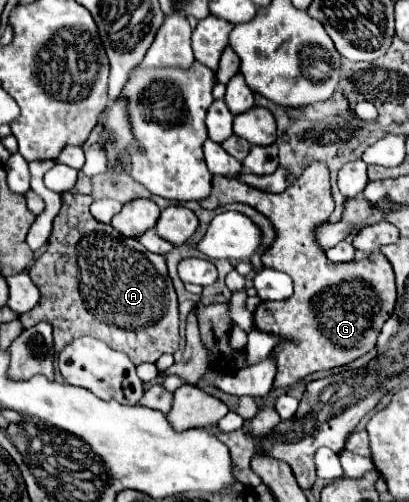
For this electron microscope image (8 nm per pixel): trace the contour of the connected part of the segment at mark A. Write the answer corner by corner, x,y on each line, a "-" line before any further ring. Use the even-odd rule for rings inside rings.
62,193
62,209
54,219
54,229
48,241
48,249
42,257
38,257
28,271
34,285
40,291
40,303
20,315
22,325
34,327
40,321
48,321
54,327
54,349
60,353
66,343
76,337
96,337
110,345
112,349
124,351
134,365
140,363
156,363
160,355
174,353
178,349
178,301
174,285
168,277
166,259
162,255
154,255
142,247
138,239
130,239
120,235
112,225
104,225
90,215
90,203
94,197
90,195
74,195

